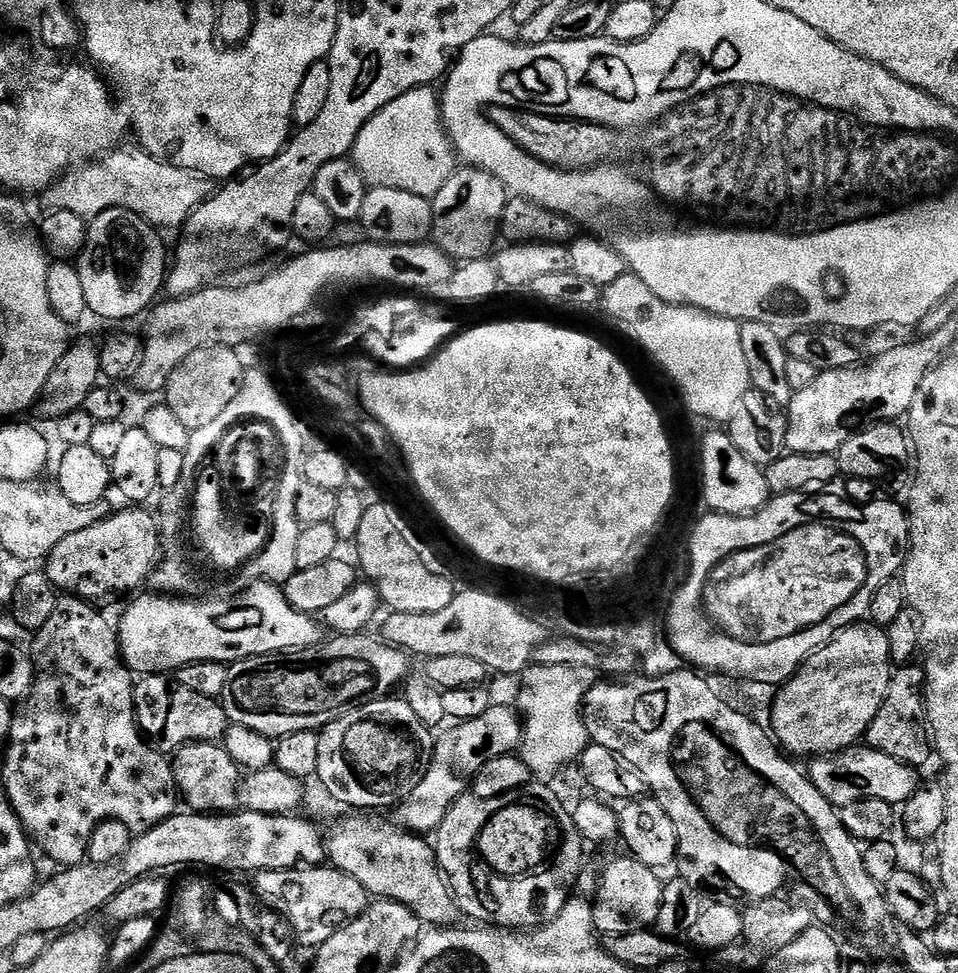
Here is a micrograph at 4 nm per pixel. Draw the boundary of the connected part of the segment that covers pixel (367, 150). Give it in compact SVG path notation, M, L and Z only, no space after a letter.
M432 86L415 88L390 102L362 130L356 139L356 145L351 150L351 159L356 165L365 181L378 188L397 188L406 190L410 194L418 194L431 198L446 186L458 167L456 149L452 146L452 139L448 137L448 130L444 126L444 115L440 112L440 98L437 89Z

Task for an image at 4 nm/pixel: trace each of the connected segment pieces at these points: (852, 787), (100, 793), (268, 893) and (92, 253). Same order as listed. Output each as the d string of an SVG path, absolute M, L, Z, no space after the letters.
M856 746L831 758L816 758L811 764L812 785L837 809L863 800L877 800L893 806L903 806L918 789L917 769L890 758L890 754L875 752L867 746Z
M60 598L56 602L56 612L42 626L34 636L34 663L36 665L36 681L32 687L32 695L27 702L19 705L18 711L12 718L12 729L9 730L7 749L3 753L4 757L4 784L2 790L8 795L8 801L12 803L12 808L16 816L20 819L20 824L24 831L34 841L35 847L40 848L53 860L60 864L61 869L72 868L76 864L85 863L88 860L88 847L90 838L94 830L107 820L117 820L129 828L134 834L148 832L154 826L158 826L164 820L177 815L176 800L178 804L178 789L176 787L176 774L169 757L162 756L152 749L147 740L140 735L140 727L136 725L136 703L134 702L134 673L124 662L120 654L120 641L117 629L100 612L95 612L93 605L87 600L77 600L75 598Z
M301 866L281 872L257 872L254 895L261 905L273 909L287 920L295 943L318 950L340 928L357 920L370 903L362 882L331 866Z
M111 208L105 212L96 212L93 217L88 224L84 251L78 257L89 313L93 317L101 316L104 320L128 320L139 312L147 313L157 303L156 295L162 292L166 284L166 265L170 256L164 253L164 240L160 237L163 235L128 208Z

